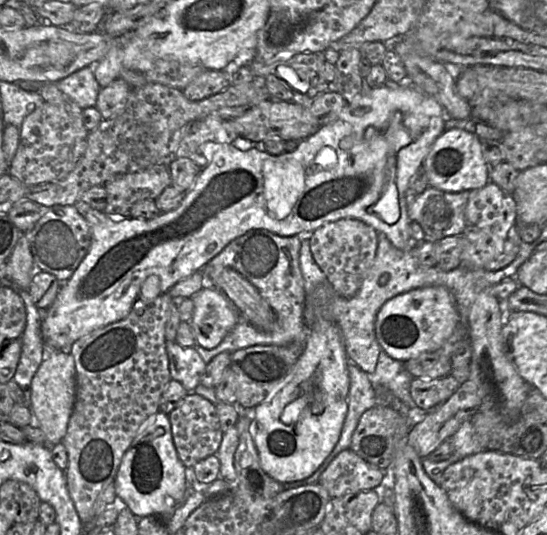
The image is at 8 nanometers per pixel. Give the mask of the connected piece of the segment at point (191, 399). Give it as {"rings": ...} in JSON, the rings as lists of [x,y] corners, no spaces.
{"rings":[[[189,393],[177,403],[168,417],[177,454],[186,467],[192,468],[200,460],[216,454],[224,434],[216,405],[202,396]]]}

